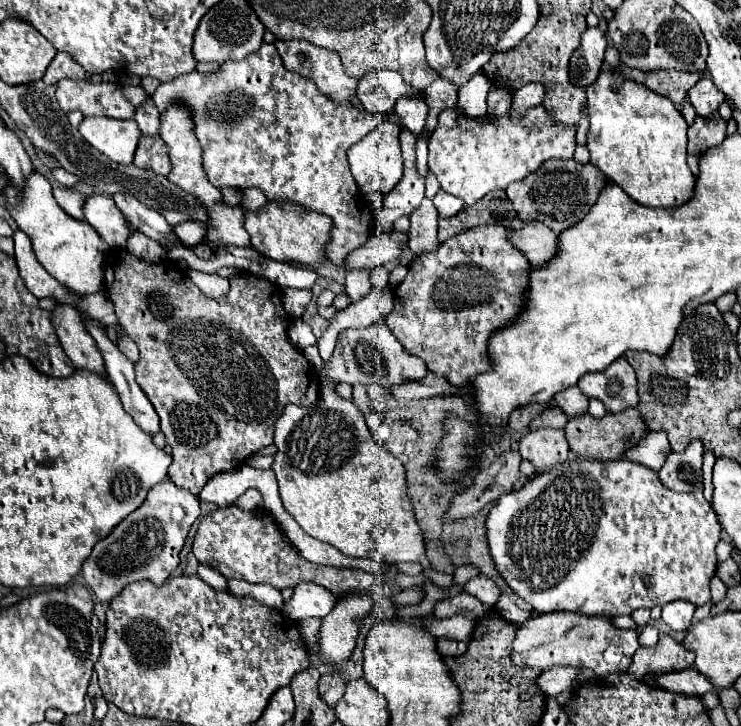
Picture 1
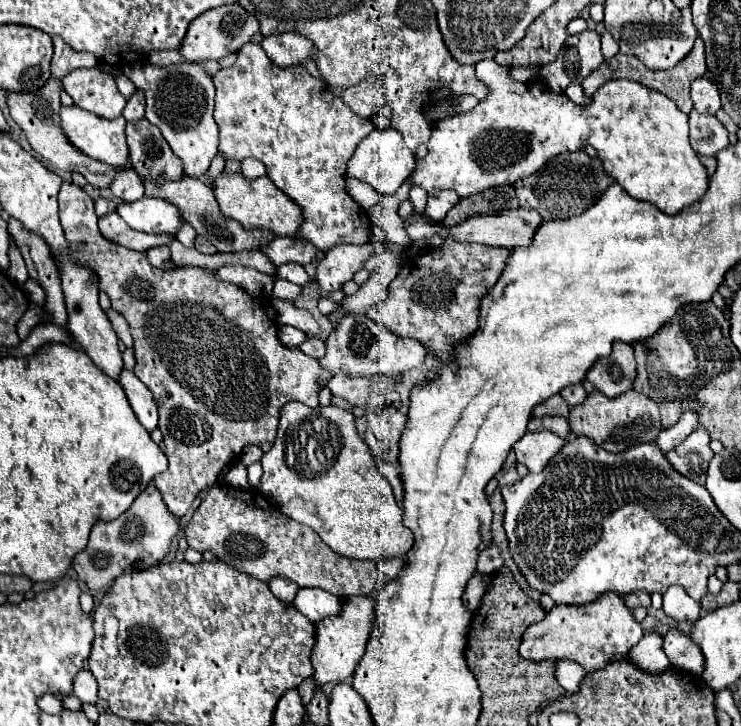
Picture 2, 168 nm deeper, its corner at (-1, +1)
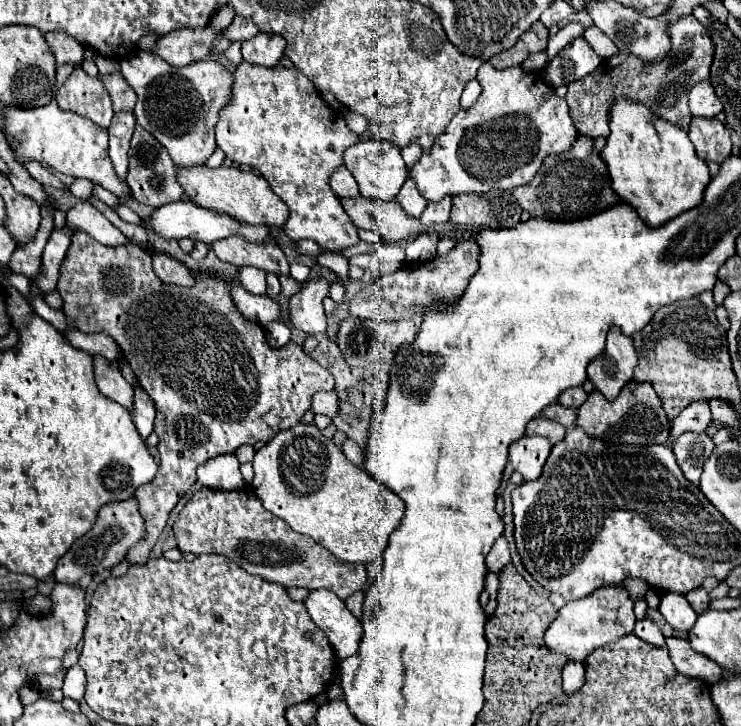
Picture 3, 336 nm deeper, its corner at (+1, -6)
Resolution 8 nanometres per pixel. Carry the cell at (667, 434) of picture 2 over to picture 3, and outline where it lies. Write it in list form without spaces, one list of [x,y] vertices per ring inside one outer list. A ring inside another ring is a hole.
[[[706,401],[690,403],[680,411],[680,415],[672,421],[672,441],[684,431],[706,431],[712,425],[712,413]]]

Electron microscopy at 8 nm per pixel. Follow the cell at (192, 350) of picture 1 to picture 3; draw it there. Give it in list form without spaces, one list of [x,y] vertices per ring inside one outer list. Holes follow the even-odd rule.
[[[76,231],[68,247],[68,255],[60,267],[56,291],[64,301],[64,315],[82,333],[108,333],[122,349],[140,387],[156,405],[156,433],[160,437],[160,465],[150,483],[134,491],[138,511],[144,517],[146,537],[126,553],[126,561],[142,565],[156,545],[168,513],[178,499],[196,483],[196,467],[212,455],[224,451],[234,453],[240,445],[268,443],[278,431],[294,427],[308,411],[308,399],[318,391],[332,391],[332,375],[312,361],[300,345],[284,345],[272,349],[266,343],[264,331],[236,311],[228,287],[216,279],[200,279],[194,287],[178,287],[156,279],[152,257],[134,245],[106,247],[94,241],[86,231]]]

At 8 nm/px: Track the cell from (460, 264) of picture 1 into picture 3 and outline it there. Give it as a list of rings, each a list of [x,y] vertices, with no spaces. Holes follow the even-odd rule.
[[[472,239],[460,241],[448,255],[432,257],[408,267],[398,269],[392,275],[376,277],[368,287],[356,293],[348,303],[348,313],[362,319],[412,319],[414,313],[424,313],[424,309],[436,301],[456,301],[460,291],[468,287],[478,263],[476,263],[476,243]]]

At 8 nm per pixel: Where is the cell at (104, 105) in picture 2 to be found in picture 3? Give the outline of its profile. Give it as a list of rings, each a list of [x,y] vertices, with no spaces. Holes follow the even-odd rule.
[[[76,67],[74,73],[58,87],[54,99],[62,111],[86,117],[98,127],[108,127],[114,115],[108,91],[104,91],[104,85],[98,79],[86,75],[82,67]]]

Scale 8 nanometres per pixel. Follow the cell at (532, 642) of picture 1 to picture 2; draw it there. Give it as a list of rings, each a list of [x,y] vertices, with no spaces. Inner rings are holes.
[[[608,594],[594,600],[594,604],[584,606],[554,606],[546,612],[544,620],[526,628],[520,644],[520,656],[532,662],[542,660],[574,660],[586,672],[596,672],[606,668],[612,660],[622,660],[628,656],[630,648],[642,638],[640,624],[632,618],[632,612],[624,606],[620,596]]]

